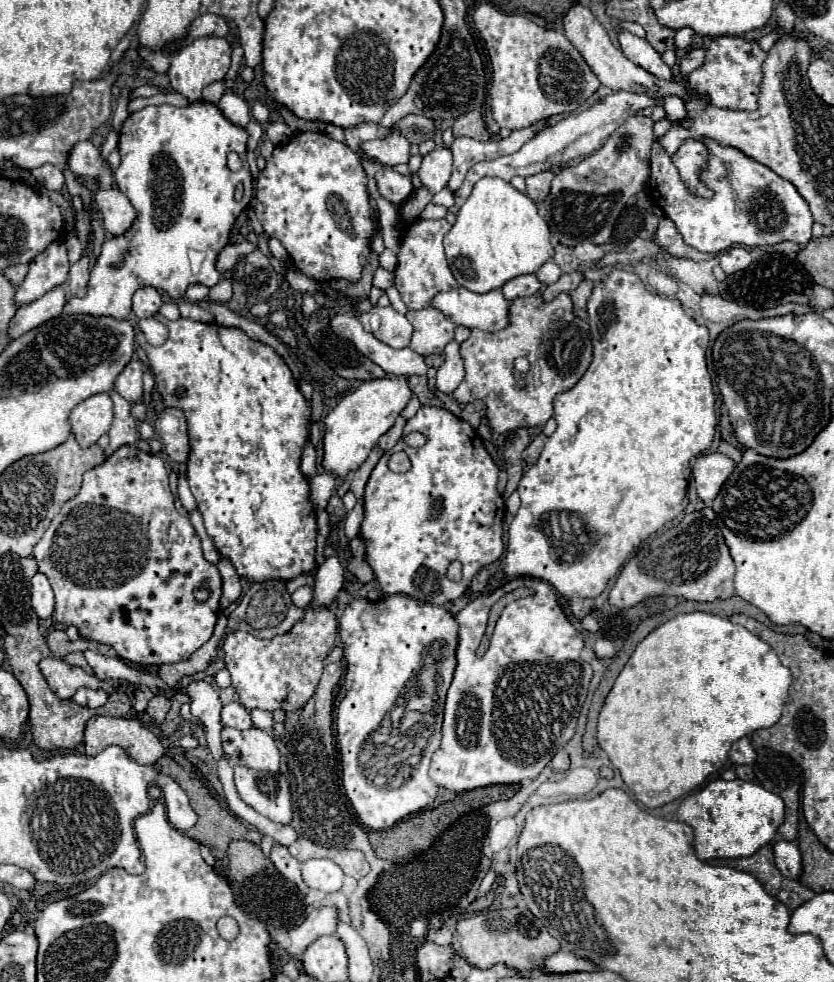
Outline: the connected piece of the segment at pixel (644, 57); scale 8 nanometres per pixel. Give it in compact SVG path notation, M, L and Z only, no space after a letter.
M623 30L619 34L619 46L621 46L621 52L637 66L641 66L643 70L647 70L649 74L657 76L657 78L663 78L663 80L669 80L671 78L671 68L661 60L659 52L643 38Z

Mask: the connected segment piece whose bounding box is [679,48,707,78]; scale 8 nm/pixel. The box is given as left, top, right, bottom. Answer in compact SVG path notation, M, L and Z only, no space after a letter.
M695 48L695 50L689 50L683 58L681 58L681 74L687 78L693 70L697 70L699 66L703 66L705 62L705 54L707 50L705 48Z

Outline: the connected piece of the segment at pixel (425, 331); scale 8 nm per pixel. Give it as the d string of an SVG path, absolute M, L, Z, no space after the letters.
M431 306L423 310L409 310L407 320L413 324L413 338L409 348L421 356L443 354L445 344L453 340L455 324Z

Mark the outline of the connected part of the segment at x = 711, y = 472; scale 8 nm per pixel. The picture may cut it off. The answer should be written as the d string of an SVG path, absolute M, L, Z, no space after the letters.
M707 452L695 458L693 478L697 484L697 494L703 502L711 502L721 490L723 482L733 472L735 462L721 452Z

